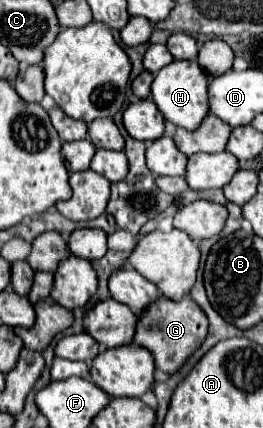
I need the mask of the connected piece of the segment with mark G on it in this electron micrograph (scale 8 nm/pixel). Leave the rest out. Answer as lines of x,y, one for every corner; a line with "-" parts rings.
161,296
157,302
149,306
147,314
141,314
133,342
139,346
145,346
155,356
155,366
159,370
167,374
175,374
203,344
207,336
207,328
209,328
209,322
205,312
189,296
185,296
181,302
173,302

